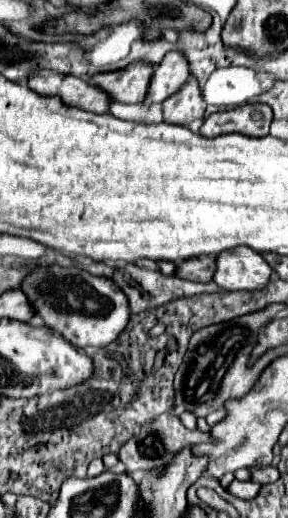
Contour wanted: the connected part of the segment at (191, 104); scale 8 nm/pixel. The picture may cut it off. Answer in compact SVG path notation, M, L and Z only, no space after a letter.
M191 77L177 93L173 93L173 97L163 101L165 121L175 125L189 125L193 119L201 119L205 107L205 99L195 77Z

